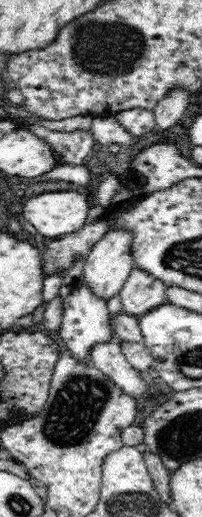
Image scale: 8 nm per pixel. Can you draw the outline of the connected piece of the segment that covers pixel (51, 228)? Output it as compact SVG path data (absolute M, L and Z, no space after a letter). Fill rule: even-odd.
M49 191L29 198L22 214L47 239L76 232L88 218L88 200L76 191Z

